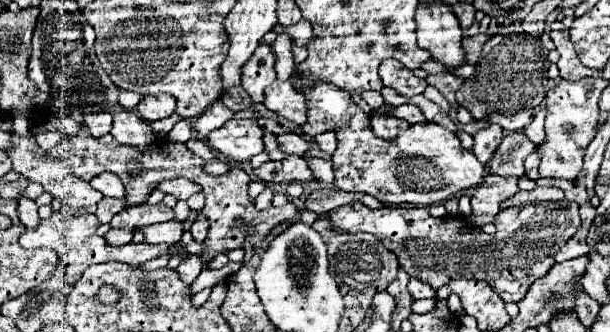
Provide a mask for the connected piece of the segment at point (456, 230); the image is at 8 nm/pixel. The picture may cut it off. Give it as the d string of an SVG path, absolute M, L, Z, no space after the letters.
M567 199L557 203L527 203L511 209L519 213L523 207L525 227L519 231L519 235L501 241L495 239L495 235L489 237L479 227L473 227L455 215L435 219L425 207L383 207L373 211L363 203L351 203L331 211L327 217L331 219L333 229L339 233L365 231L379 237L381 243L397 255L403 271L423 283L429 283L433 289L439 289L457 277L483 279L501 295L503 301L519 303L529 291L531 283L553 267L555 253L581 227L579 205Z

